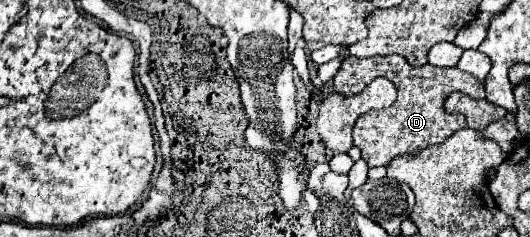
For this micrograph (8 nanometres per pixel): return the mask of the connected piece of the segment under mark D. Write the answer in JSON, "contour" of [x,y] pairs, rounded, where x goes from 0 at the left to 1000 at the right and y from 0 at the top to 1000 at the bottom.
{"contour":[[[755,232],[691,241],[691,249],[653,241],[645,257],[642,300],[630,325],[630,384],[645,401],[672,401],[672,392],[683,392],[683,376],[691,376],[691,359],[709,325],[736,333],[751,376],[751,418],[732,460],[721,460],[721,468],[706,460],[706,468],[694,468],[691,485],[679,485],[668,527],[668,612],[683,629],[683,671],[698,705],[732,696],[743,662],[789,646],[792,629],[804,629],[808,612],[826,612],[830,595],[849,578],[857,553],[879,536],[879,511],[883,511],[883,536],[909,553],[925,519],[947,502],[958,477],[955,460],[943,460],[940,443],[928,443],[925,426],[917,426],[913,359],[898,325],[868,300],[864,283],[823,283],[811,266],[796,283],[777,283]]]}

